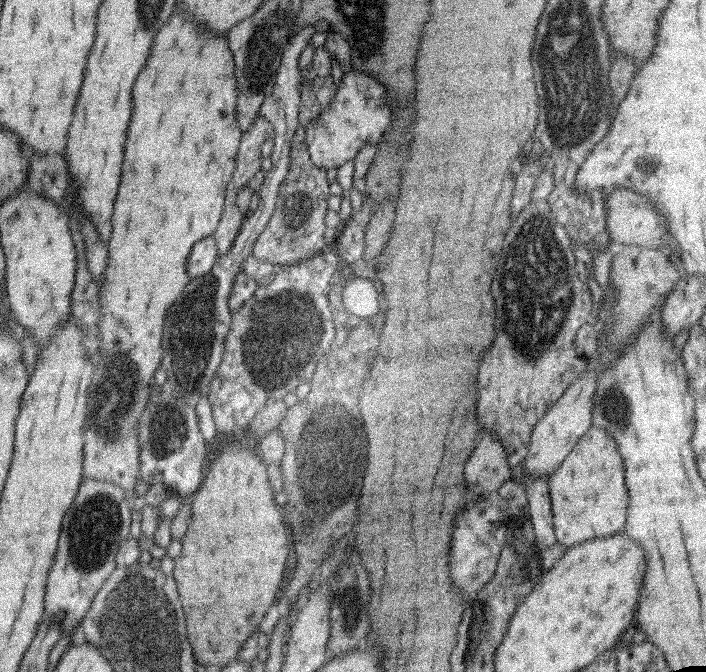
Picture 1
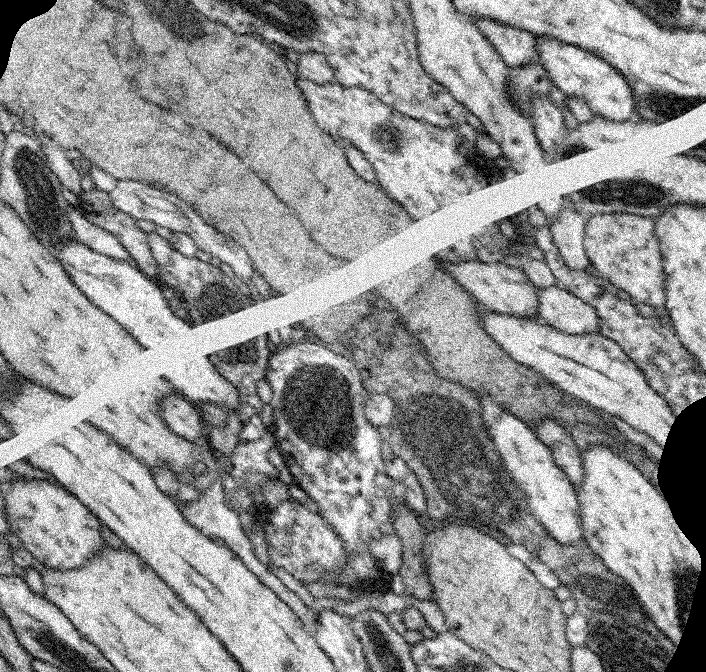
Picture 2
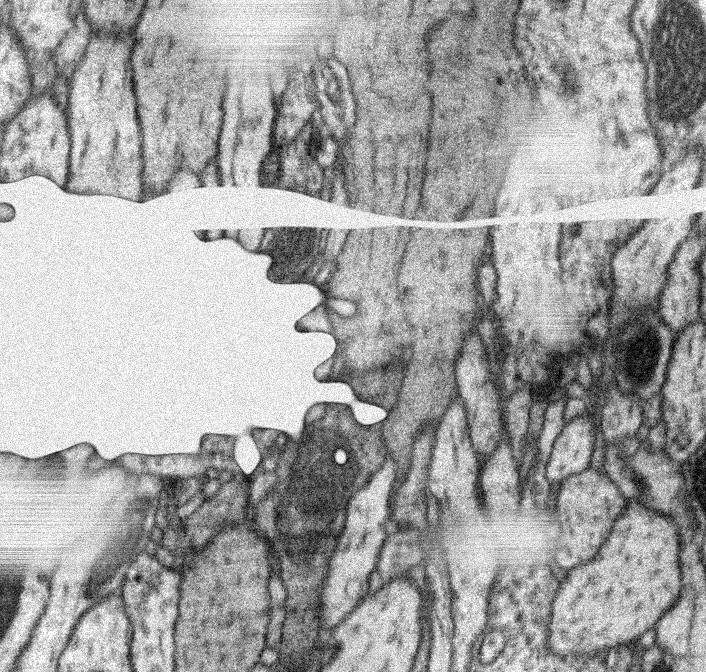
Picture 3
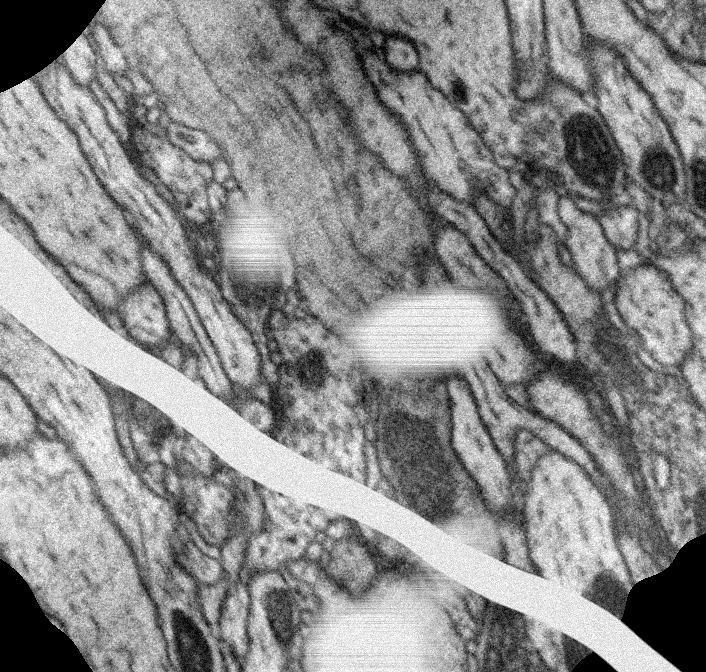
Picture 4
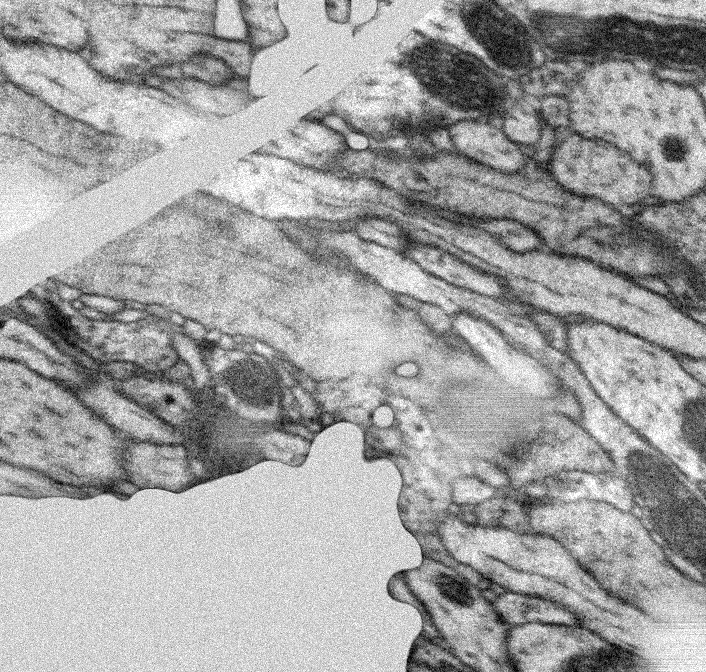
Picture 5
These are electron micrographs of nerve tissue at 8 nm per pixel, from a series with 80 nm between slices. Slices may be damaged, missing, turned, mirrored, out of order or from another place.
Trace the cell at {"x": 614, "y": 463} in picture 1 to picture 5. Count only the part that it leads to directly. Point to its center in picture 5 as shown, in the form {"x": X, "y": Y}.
{"x": 589, "y": 166}

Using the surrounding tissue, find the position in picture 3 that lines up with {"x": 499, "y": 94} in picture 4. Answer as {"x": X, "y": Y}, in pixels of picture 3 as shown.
{"x": 606, "y": 252}

